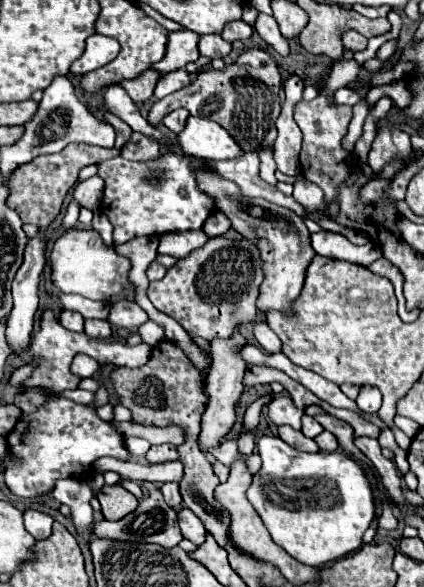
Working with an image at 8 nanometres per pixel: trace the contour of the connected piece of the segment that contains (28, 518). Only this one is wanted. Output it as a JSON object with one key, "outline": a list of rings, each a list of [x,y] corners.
{"outline":[[[25,511],[23,513],[23,519],[25,519],[25,529],[37,539],[45,539],[49,537],[51,533],[51,527],[53,527],[53,519],[45,513],[39,513],[39,511]]]}

